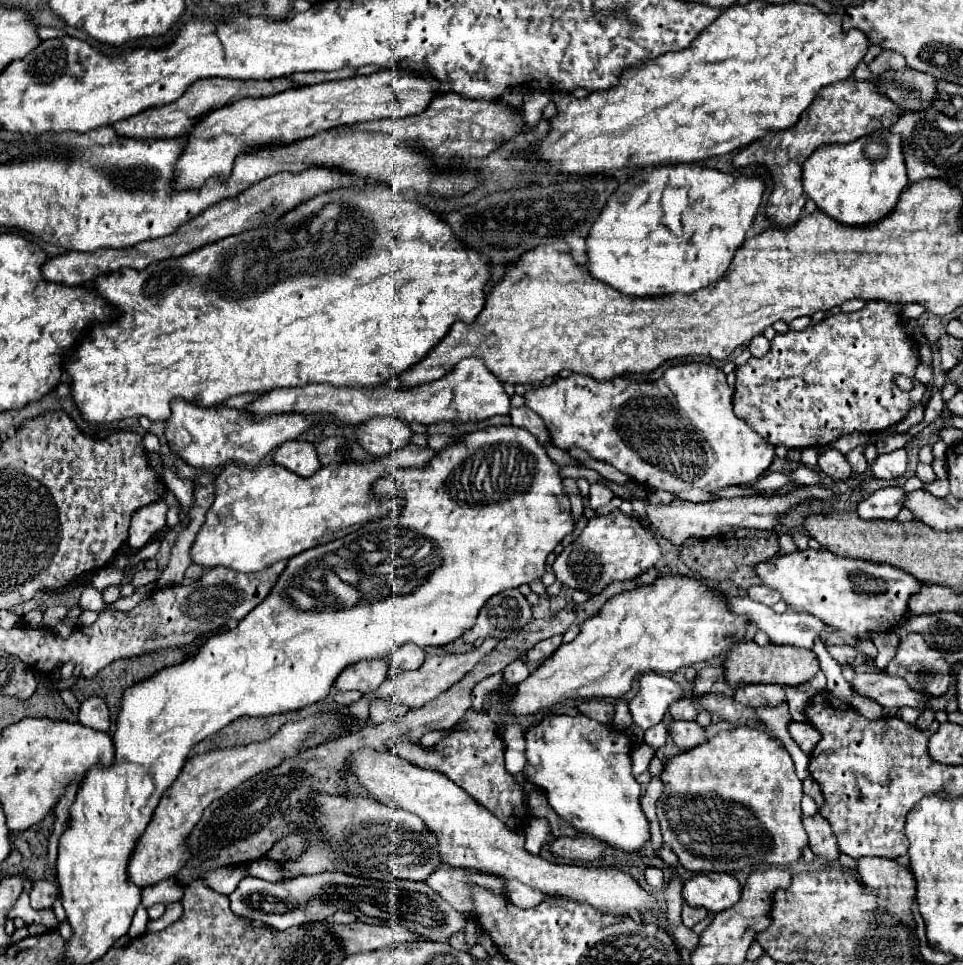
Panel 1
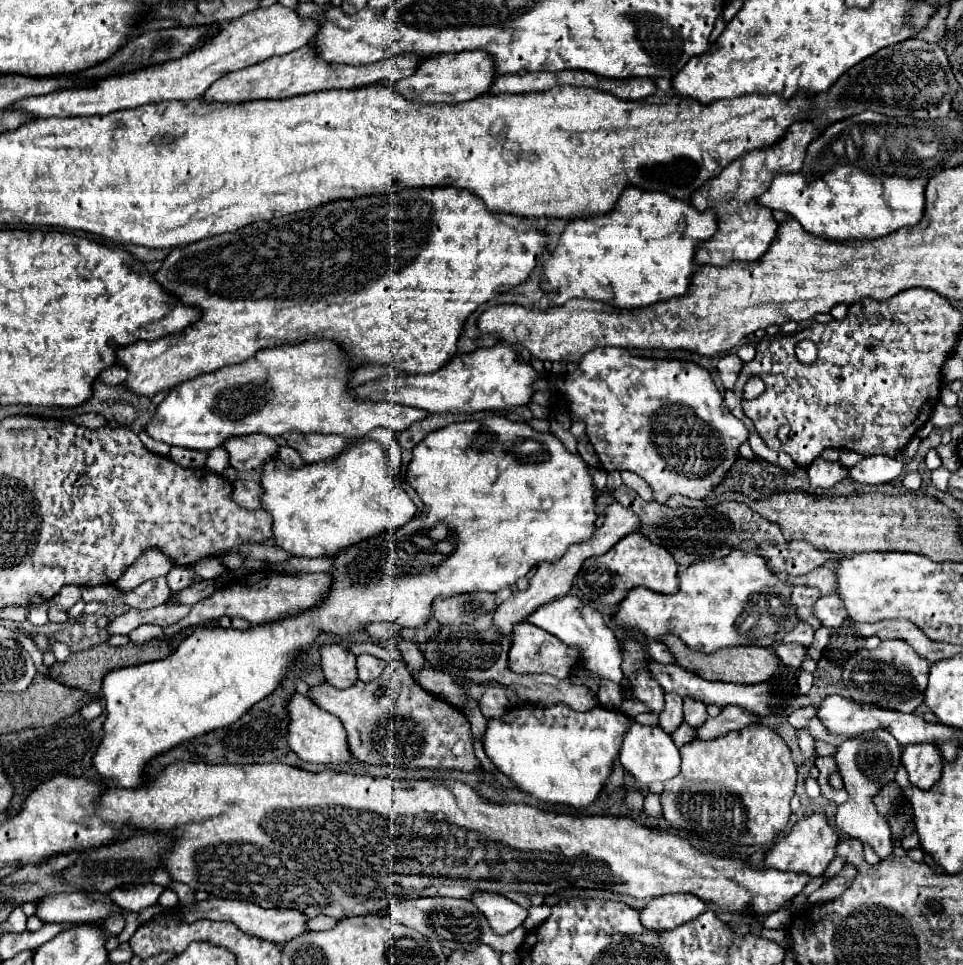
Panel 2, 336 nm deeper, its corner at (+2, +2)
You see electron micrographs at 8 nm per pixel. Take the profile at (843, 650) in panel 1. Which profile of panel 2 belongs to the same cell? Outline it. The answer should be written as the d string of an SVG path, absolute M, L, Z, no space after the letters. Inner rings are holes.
M778 643L778 645L774 645L774 653L780 657L780 661L784 665L790 665L800 671L800 665L806 659L808 649L800 643Z

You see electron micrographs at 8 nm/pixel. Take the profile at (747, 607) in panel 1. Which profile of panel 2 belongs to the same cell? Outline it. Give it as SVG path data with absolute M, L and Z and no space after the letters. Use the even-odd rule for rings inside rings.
M836 593L820 597L814 603L812 613L824 627L838 627L846 617L846 609L844 609L844 605Z

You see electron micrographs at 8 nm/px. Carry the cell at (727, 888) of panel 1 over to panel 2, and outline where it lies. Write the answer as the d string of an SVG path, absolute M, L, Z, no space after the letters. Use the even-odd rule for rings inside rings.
M672 893L654 897L642 909L642 925L652 931L668 931L682 923L688 923L706 911L706 903L688 893Z

